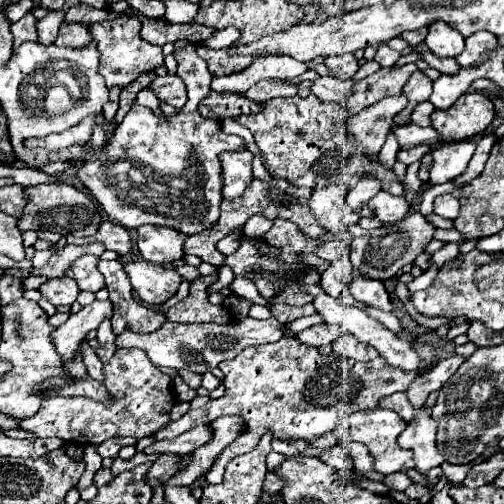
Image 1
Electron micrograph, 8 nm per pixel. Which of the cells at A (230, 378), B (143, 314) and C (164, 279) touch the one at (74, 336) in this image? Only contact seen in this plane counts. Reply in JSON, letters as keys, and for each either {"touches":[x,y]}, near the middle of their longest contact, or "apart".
{"A":"apart","B":{"touches":[112,303]},"C":"apart"}

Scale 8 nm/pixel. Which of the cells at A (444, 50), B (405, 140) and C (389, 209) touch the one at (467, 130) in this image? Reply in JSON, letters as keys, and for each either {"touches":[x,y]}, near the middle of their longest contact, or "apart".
{"A":"apart","B":{"touches":[436,130]},"C":"apart"}

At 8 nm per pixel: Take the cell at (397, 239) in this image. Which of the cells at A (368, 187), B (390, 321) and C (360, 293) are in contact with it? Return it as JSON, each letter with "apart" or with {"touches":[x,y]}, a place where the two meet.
{"A":"apart","B":"apart","C":{"touches":[369,277]}}

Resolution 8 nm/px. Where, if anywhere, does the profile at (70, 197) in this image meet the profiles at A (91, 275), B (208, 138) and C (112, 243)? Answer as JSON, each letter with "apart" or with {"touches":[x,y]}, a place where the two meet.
{"A":"apart","B":{"touches":[95,202]},"C":{"touches":[92,235]}}

